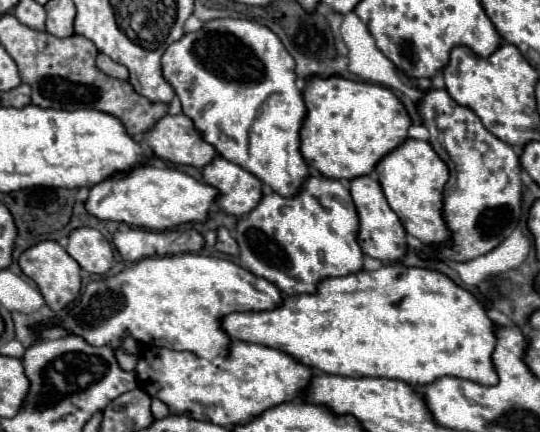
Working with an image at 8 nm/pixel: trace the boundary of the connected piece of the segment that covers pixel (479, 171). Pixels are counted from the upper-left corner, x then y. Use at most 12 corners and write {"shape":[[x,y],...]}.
{"shape":[[445,90],[419,114],[449,166],[443,218],[473,260],[519,222],[519,156]]}

